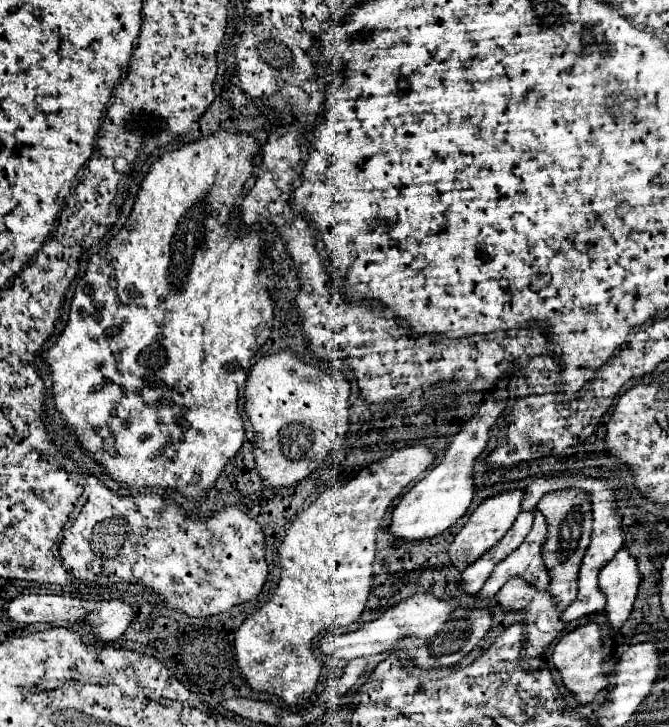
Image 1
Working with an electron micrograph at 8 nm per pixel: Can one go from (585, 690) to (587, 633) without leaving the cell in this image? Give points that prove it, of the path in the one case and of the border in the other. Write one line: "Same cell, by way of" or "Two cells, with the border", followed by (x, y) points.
Same cell, by way of (595, 659)

